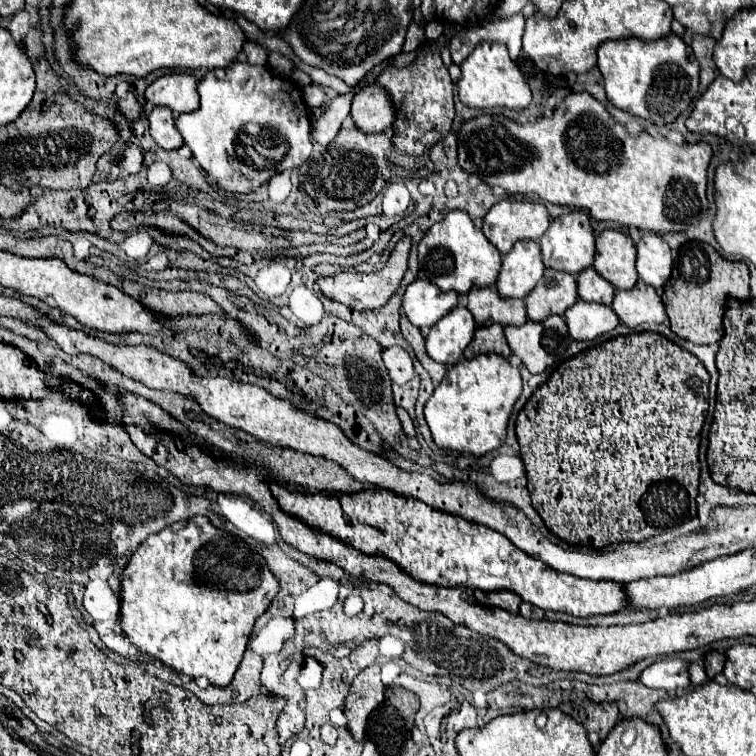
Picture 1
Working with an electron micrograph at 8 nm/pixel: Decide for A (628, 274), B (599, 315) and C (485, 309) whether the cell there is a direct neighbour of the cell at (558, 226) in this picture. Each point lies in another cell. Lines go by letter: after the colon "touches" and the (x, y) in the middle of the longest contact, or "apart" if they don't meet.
A: touches (594, 250)
B: apart
C: apart

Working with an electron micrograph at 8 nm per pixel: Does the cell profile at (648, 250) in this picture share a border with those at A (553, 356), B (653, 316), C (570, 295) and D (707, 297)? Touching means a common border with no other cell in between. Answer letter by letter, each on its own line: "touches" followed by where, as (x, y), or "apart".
A: apart
B: touches (649, 284)
C: apart
D: touches (670, 273)

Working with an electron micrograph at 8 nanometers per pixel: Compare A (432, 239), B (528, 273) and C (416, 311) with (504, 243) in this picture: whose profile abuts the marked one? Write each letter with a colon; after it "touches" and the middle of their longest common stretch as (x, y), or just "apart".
A: touches (490, 241)
B: touches (518, 241)
C: apart

